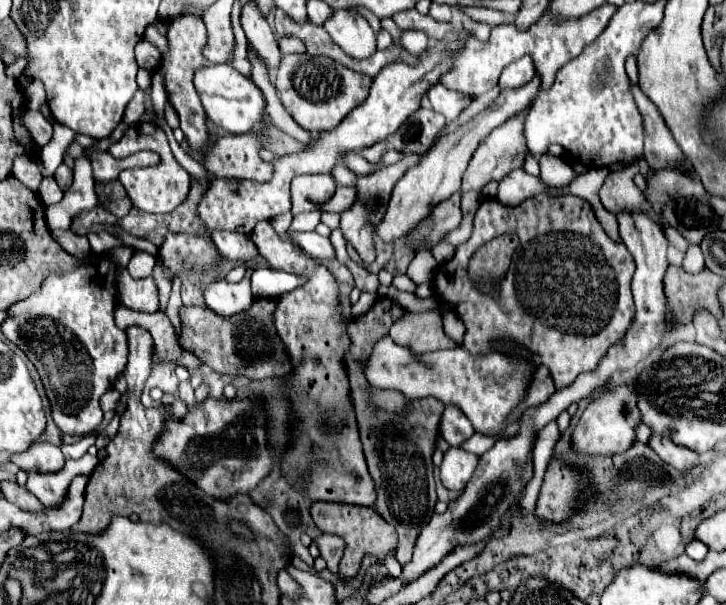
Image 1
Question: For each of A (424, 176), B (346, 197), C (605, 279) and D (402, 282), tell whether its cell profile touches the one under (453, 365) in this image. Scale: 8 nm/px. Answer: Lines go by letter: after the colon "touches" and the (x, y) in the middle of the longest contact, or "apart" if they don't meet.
A: apart
B: apart
C: touches (476, 355)
D: apart

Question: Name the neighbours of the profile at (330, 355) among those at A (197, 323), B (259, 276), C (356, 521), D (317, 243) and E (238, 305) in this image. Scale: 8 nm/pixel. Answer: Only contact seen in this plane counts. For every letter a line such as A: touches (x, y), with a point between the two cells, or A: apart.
A: touches (281, 338)
B: touches (294, 274)
C: touches (343, 502)
D: touches (299, 248)
E: apart

